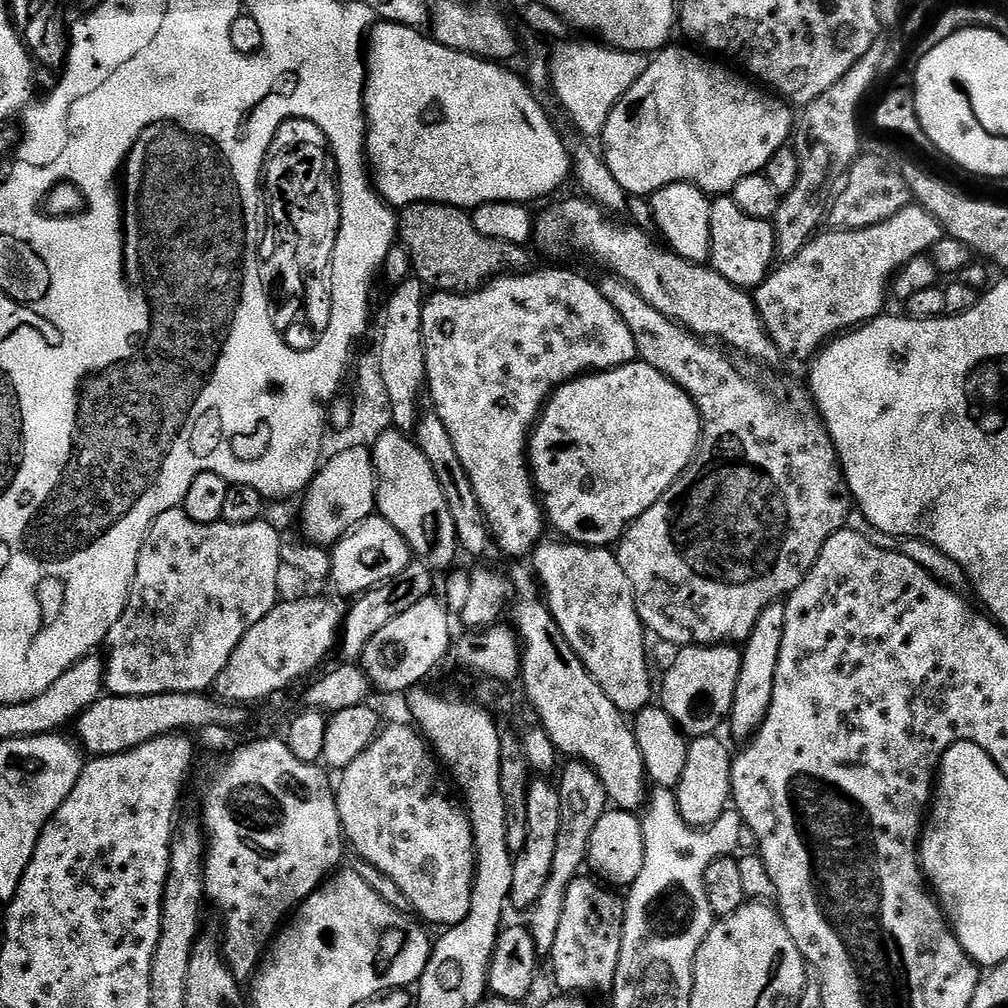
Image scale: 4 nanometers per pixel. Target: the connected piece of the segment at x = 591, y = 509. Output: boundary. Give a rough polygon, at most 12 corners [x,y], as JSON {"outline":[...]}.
{"outline":[[649,364],[569,380],[528,462],[565,541],[615,545],[694,463]]}

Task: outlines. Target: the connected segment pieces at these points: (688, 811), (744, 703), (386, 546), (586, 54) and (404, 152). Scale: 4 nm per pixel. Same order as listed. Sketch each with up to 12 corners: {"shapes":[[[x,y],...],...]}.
{"shapes":[[[695,737],[674,789],[692,828],[729,811],[733,753]],[[766,606],[742,645],[732,736],[747,742],[774,694],[786,610]],[[379,514],[330,552],[347,598],[398,578],[412,548]],[[557,43],[551,91],[581,137],[603,137],[642,52]],[[380,22],[376,191],[527,205],[573,175],[523,75]]]}

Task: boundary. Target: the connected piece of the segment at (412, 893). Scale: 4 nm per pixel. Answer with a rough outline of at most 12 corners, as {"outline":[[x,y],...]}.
{"outline":[[411,723],[339,773],[351,851],[439,926],[470,914],[467,811]]}

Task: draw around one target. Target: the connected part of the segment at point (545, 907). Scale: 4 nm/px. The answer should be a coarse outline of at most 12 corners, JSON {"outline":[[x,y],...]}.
{"outline":[[572,760],[559,773],[562,826],[554,866],[526,927],[551,953],[566,890],[588,860],[609,811],[595,770]]}

